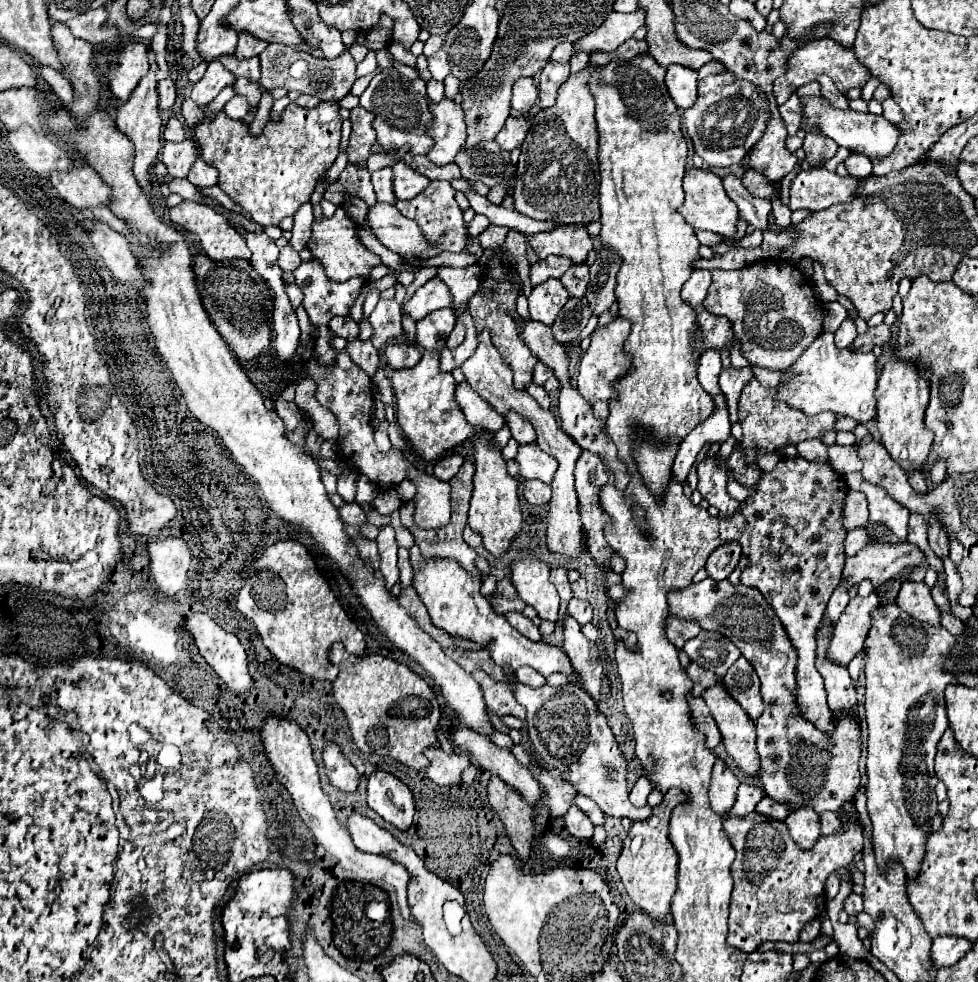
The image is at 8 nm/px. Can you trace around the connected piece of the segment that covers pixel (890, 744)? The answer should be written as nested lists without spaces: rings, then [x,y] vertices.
[[[882,604],[872,614],[872,628],[868,632],[866,644],[866,722],[868,722],[868,814],[874,826],[874,854],[876,864],[884,870],[890,862],[898,862],[906,868],[906,876],[914,880],[920,874],[920,864],[924,860],[924,848],[928,836],[932,834],[932,816],[936,816],[936,794],[934,786],[938,782],[934,774],[936,744],[948,728],[944,688],[956,682],[956,674],[944,668],[948,652],[956,638],[944,626],[930,626],[900,610],[896,604]]]

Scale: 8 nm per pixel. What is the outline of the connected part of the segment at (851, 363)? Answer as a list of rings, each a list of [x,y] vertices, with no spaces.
[[[822,332],[806,352],[788,368],[782,384],[778,386],[778,400],[784,400],[792,408],[804,410],[806,414],[818,414],[824,410],[850,416],[856,422],[868,422],[876,418],[876,356],[874,352],[850,352],[834,346],[830,332]]]

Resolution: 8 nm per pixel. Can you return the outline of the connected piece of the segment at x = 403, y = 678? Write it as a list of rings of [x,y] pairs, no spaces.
[[[342,644],[332,646],[330,662],[340,668],[334,680],[334,698],[348,718],[356,746],[368,754],[392,756],[410,768],[426,768],[424,750],[440,744],[436,738],[440,706],[432,688],[406,664],[378,654],[356,658]]]

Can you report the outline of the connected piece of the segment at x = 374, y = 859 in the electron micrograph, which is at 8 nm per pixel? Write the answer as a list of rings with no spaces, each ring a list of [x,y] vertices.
[[[268,718],[264,722],[264,726],[262,726],[262,740],[264,740],[266,756],[272,762],[278,780],[292,794],[300,818],[314,832],[314,840],[318,844],[322,844],[332,856],[336,856],[338,862],[342,864],[342,868],[354,872],[358,878],[380,878],[380,880],[386,880],[388,884],[392,884],[396,888],[396,894],[398,894],[402,916],[412,918],[410,910],[408,910],[408,904],[406,904],[406,884],[410,880],[408,870],[402,864],[396,864],[396,862],[388,860],[388,856],[376,856],[376,854],[368,854],[368,852],[364,854],[352,844],[352,838],[348,836],[348,828],[342,826],[336,820],[334,808],[330,804],[330,798],[324,794],[322,786],[320,786],[320,772],[318,772],[320,768],[318,768],[318,764],[316,764],[316,760],[312,756],[308,736],[302,732],[302,728],[296,722],[290,722],[290,720]]]

